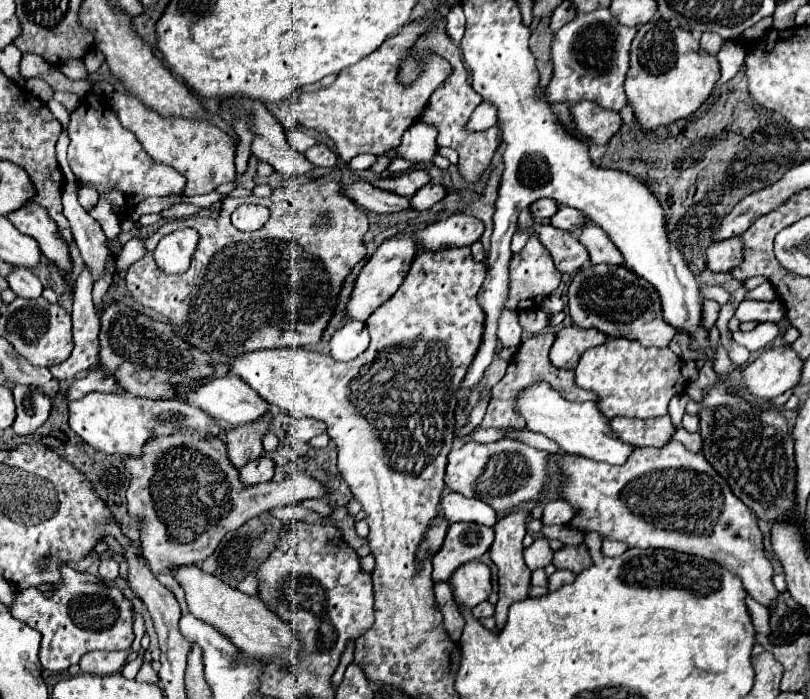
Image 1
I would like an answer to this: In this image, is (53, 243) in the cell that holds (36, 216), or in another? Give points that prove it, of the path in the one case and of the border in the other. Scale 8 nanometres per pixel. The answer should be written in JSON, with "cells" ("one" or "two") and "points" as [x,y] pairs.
{"cells":"one","points":[[44,219],[51,241]]}

